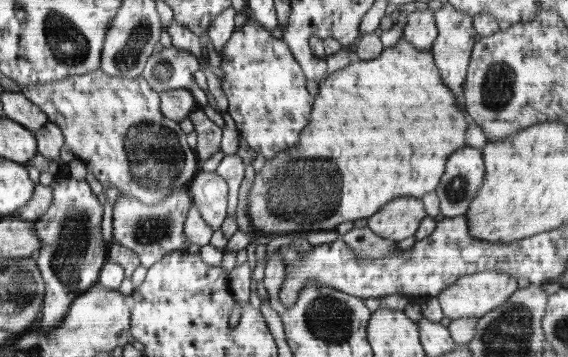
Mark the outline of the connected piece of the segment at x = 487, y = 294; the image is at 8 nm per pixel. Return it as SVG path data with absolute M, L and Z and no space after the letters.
M479 272L465 275L459 281L455 281L454 285L443 289L443 292L437 296L437 300L439 300L445 318L450 320L465 317L479 319L492 309L503 305L505 301L509 301L509 297L512 297L513 293L517 291L518 279L515 276L506 273Z

